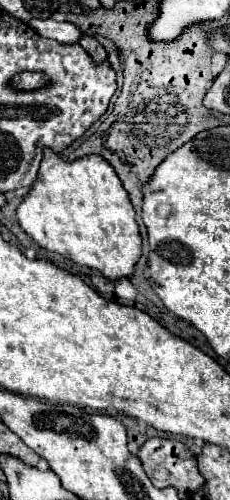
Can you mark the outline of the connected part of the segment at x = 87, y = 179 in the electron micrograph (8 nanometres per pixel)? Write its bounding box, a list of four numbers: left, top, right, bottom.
[19,149,141,281]

